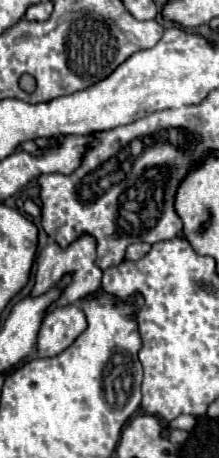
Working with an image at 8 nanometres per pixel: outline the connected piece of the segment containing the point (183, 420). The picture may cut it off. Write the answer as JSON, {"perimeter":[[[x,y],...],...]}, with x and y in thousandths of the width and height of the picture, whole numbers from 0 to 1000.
{"perimeter":[[[831,904],[831,908],[804,908],[785,917],[785,934],[822,934],[822,939],[877,939],[895,926],[895,913],[886,908],[858,908],[858,904]]]}

